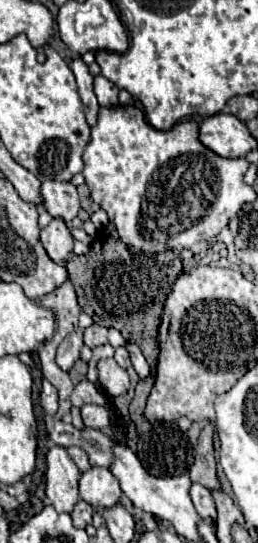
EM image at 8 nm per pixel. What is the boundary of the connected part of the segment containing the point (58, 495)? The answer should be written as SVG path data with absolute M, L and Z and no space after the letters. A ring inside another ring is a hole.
M53 445L46 454L47 470L45 473L44 503L55 507L59 513L71 513L75 503L79 501L77 481L79 481L79 469L67 455L65 447Z

